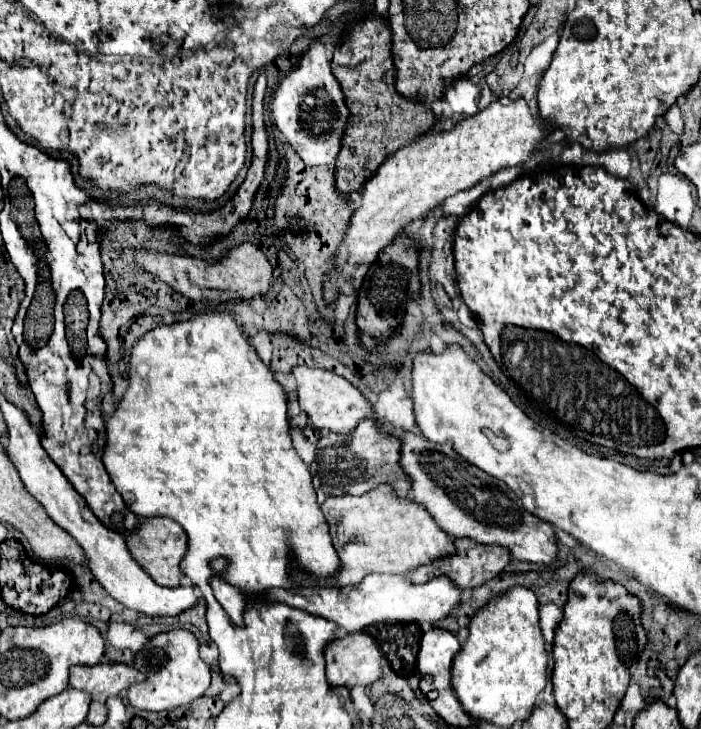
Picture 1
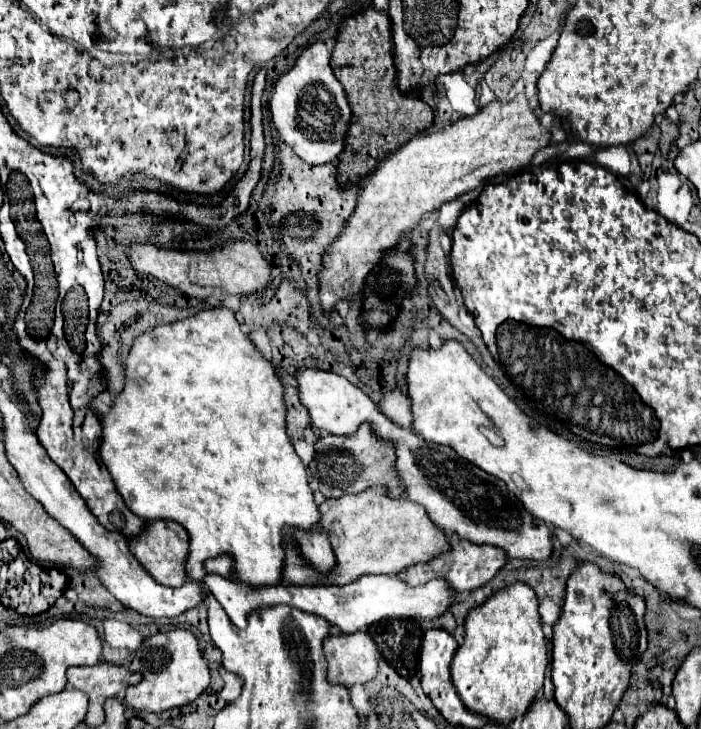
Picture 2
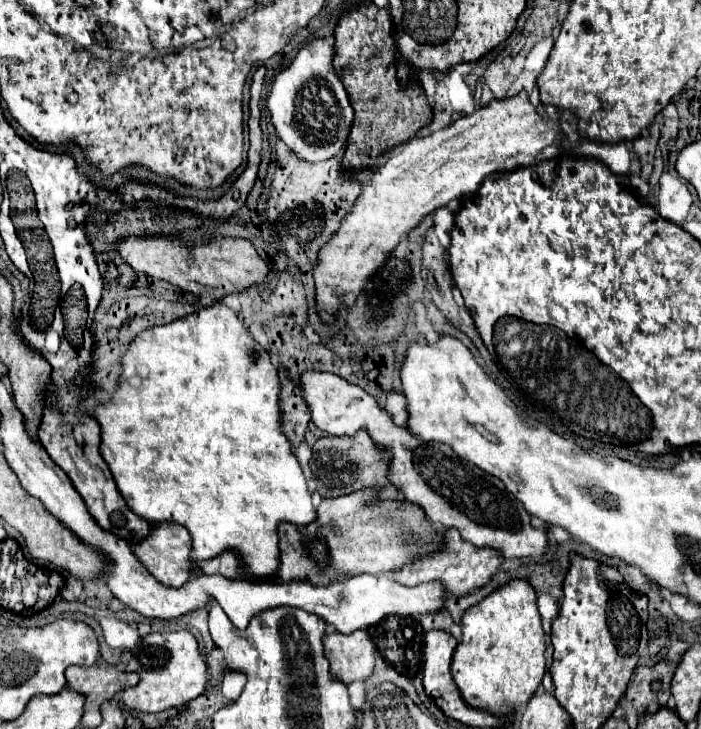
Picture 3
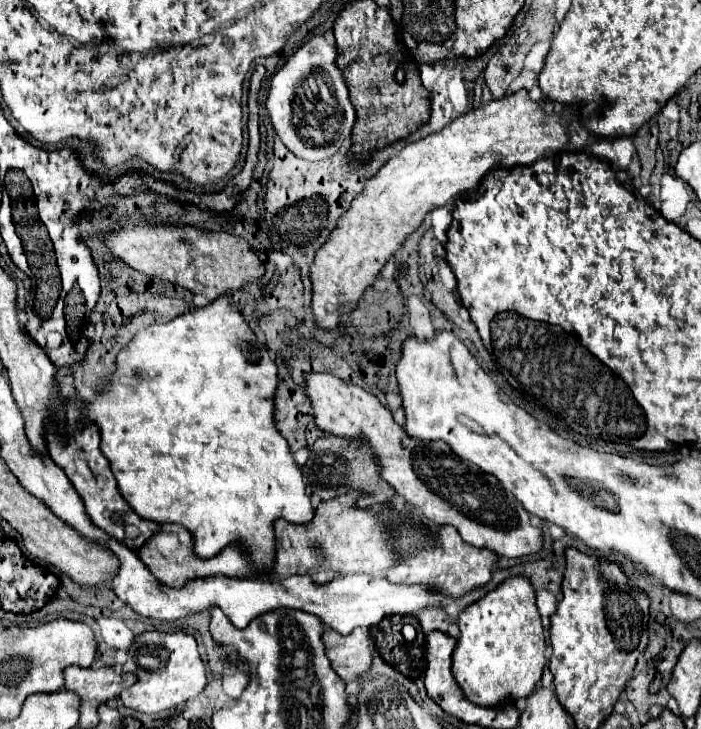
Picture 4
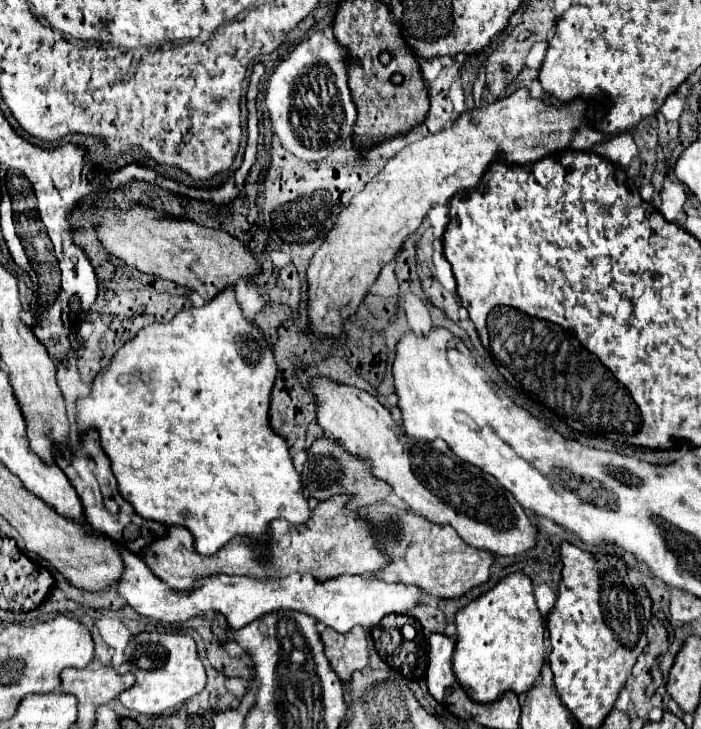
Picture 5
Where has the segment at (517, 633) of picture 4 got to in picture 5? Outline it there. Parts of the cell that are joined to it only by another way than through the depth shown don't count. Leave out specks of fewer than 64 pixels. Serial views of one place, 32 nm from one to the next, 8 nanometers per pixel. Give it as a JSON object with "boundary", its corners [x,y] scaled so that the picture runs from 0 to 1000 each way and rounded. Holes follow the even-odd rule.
{"boundary":[[[728,787],[713,796],[702,809],[673,823],[650,842],[650,889],[648,889],[648,927],[676,963],[708,963],[719,949],[730,947],[733,952],[750,952],[759,938],[770,930],[770,919],[776,911],[776,856],[773,845],[762,826],[762,804],[748,787]]]}

